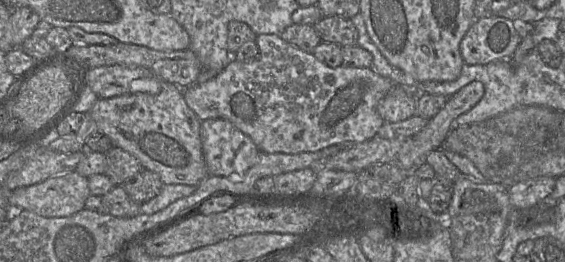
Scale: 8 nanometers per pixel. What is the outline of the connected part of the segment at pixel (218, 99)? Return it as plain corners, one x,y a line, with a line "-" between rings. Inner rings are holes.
259,34
256,37
256,42
259,48
259,54
255,60
251,62
240,62
235,57
230,63
215,77
203,82
194,83
183,89
183,96
187,105
194,111
197,117
201,120
210,118
223,118
230,121
237,129
249,136
261,153
287,153
297,154
301,152
316,152
333,145
351,145
362,143
376,136
380,127
385,121
381,118
377,111
377,106
380,100
395,86
388,78
385,78
376,73
371,67
355,68
339,66
331,68
320,62
313,53
307,53
298,47
286,42
280,35
276,34
-
328,77
333,77
333,82
328,82

